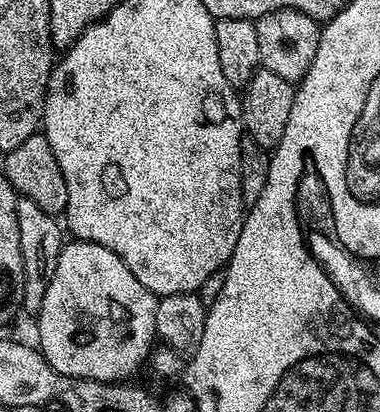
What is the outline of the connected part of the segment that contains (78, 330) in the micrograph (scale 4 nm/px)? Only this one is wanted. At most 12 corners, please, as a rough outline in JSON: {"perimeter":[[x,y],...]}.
{"perimeter":[[63,244],[36,315],[65,377],[125,382],[158,297],[115,253]]}

